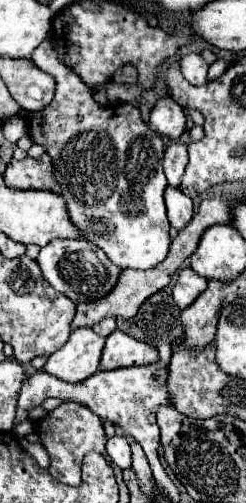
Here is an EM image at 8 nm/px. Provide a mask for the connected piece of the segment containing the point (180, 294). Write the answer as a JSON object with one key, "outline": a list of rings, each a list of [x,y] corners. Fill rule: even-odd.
{"outline":[[[191,268],[179,272],[179,278],[173,286],[173,300],[183,310],[197,300],[197,296],[207,288],[207,280],[197,276]]]}

